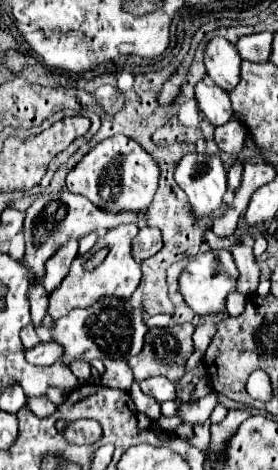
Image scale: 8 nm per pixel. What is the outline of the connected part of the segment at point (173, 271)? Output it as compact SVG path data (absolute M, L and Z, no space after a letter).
M181 259L177 263L173 263L169 269L167 269L167 287L169 287L169 295L173 295L177 291L177 277L179 273L183 271L183 265L187 263L187 259Z

